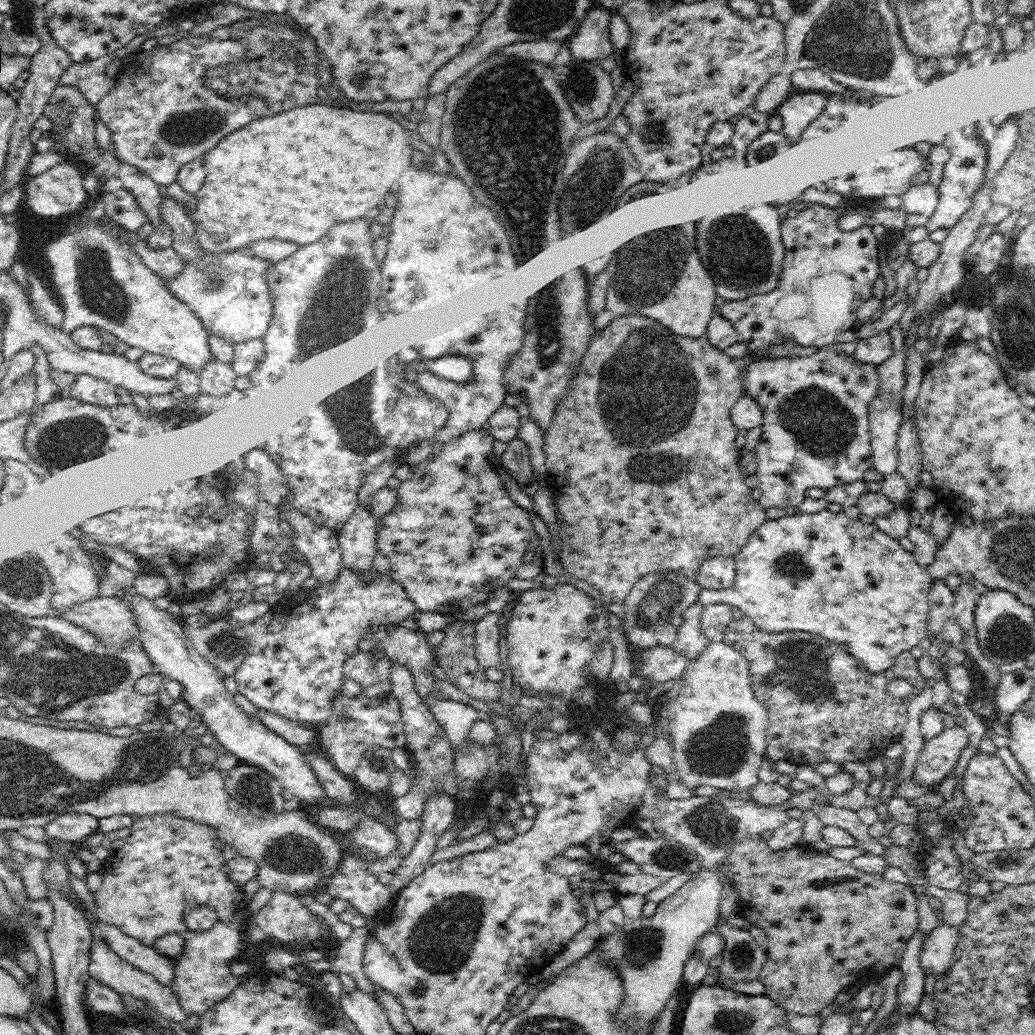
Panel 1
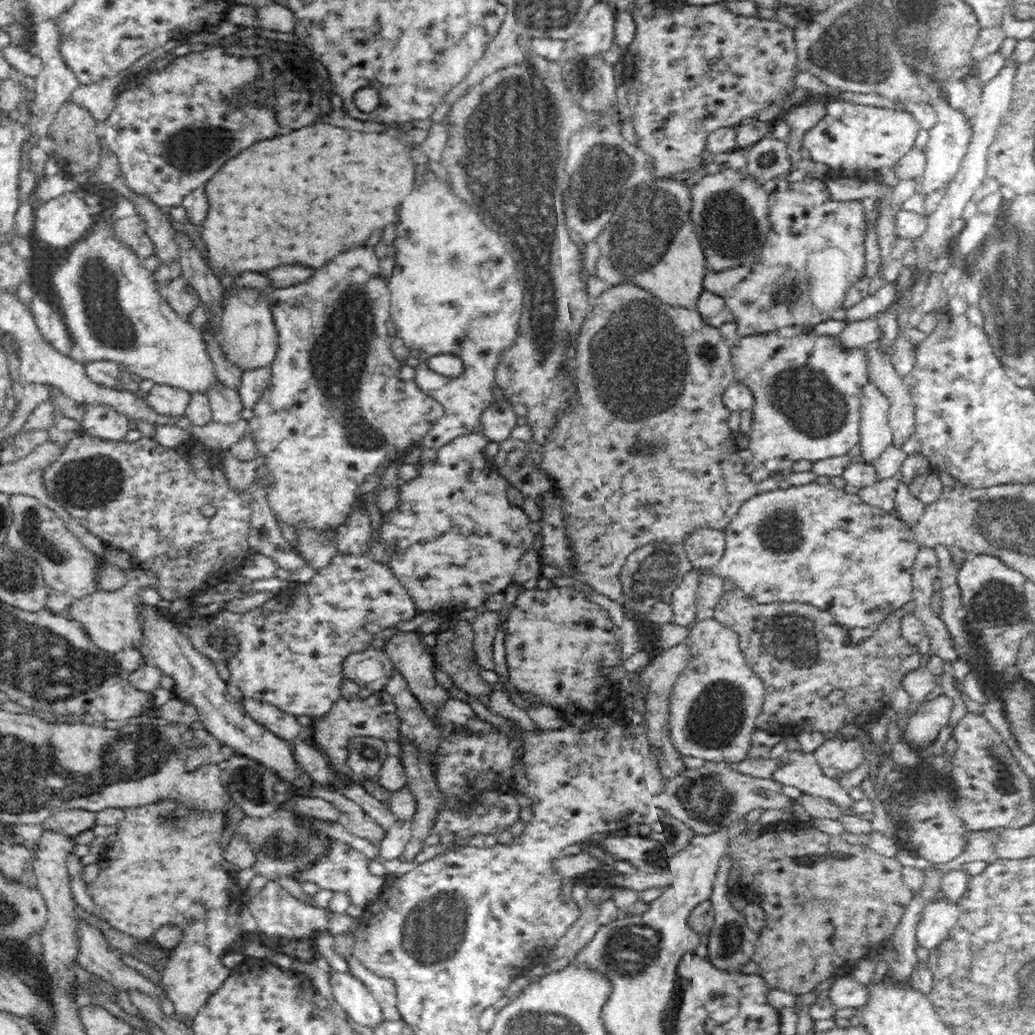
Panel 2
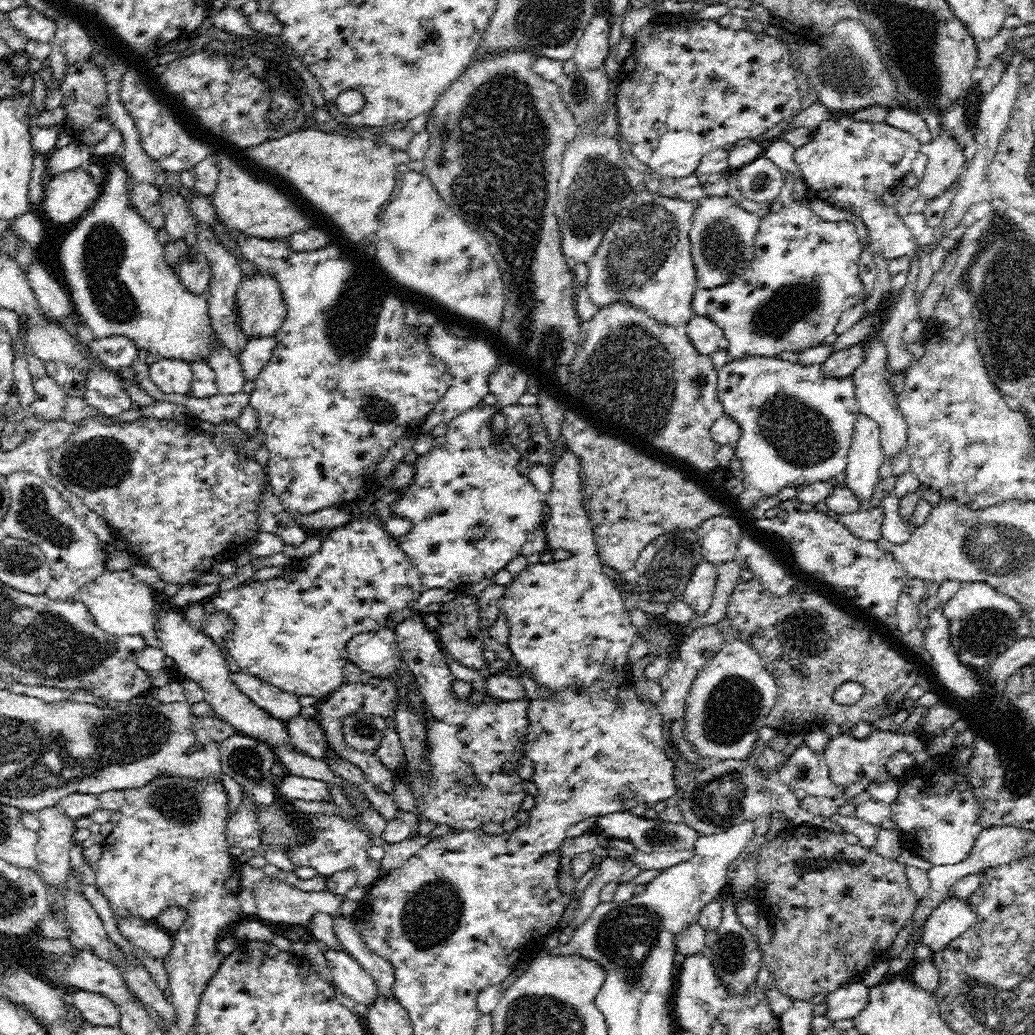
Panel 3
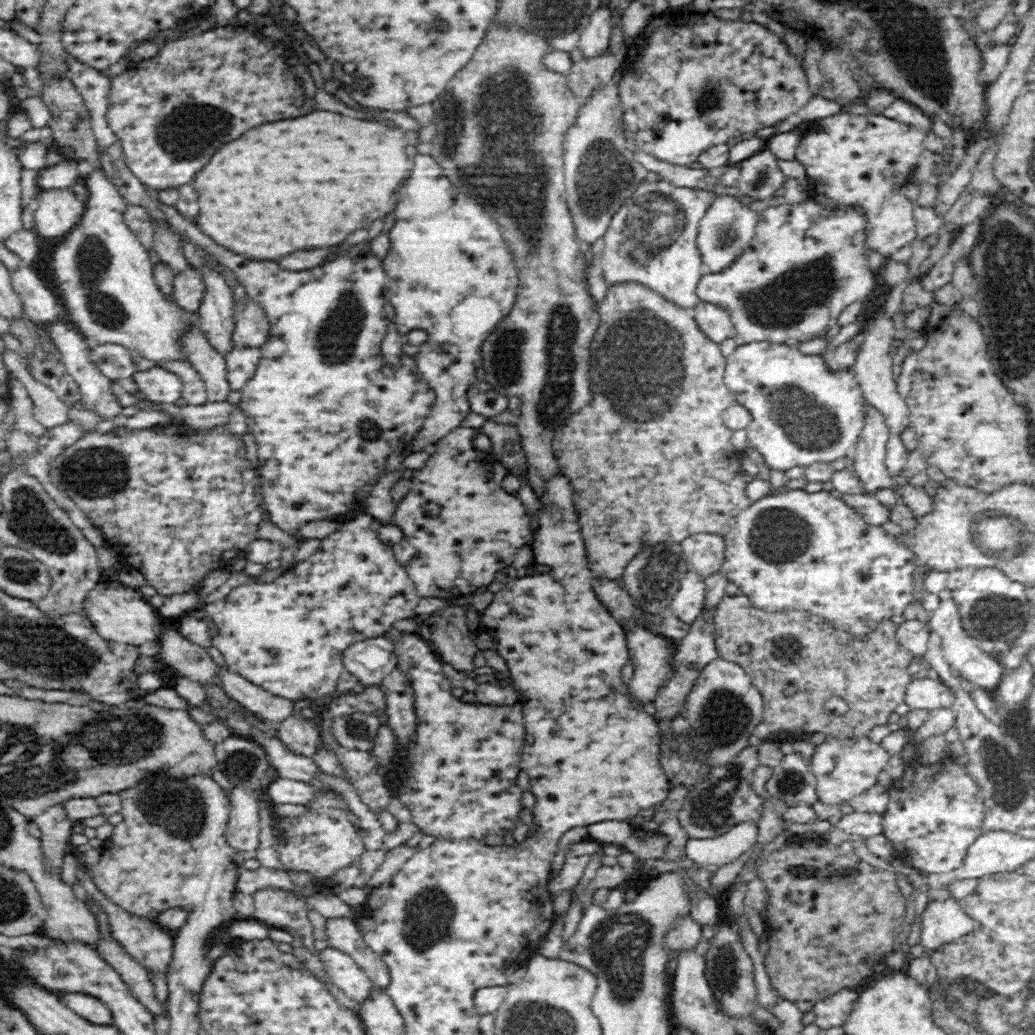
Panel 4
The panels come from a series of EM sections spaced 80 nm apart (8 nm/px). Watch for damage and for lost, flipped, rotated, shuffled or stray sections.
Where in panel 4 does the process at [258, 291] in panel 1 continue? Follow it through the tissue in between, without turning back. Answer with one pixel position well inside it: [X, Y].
[251, 326]

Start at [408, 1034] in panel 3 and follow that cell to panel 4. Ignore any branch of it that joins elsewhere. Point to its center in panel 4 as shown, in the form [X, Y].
[382, 1019]

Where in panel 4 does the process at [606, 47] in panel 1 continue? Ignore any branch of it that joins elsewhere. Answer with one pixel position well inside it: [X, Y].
[595, 42]

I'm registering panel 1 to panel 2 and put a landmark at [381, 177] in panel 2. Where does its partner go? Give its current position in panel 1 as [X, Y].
[375, 155]

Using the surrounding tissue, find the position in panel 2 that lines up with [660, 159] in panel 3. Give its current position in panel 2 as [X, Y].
[664, 138]

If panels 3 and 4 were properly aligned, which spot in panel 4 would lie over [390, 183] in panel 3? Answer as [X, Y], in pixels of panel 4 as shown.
[403, 165]

